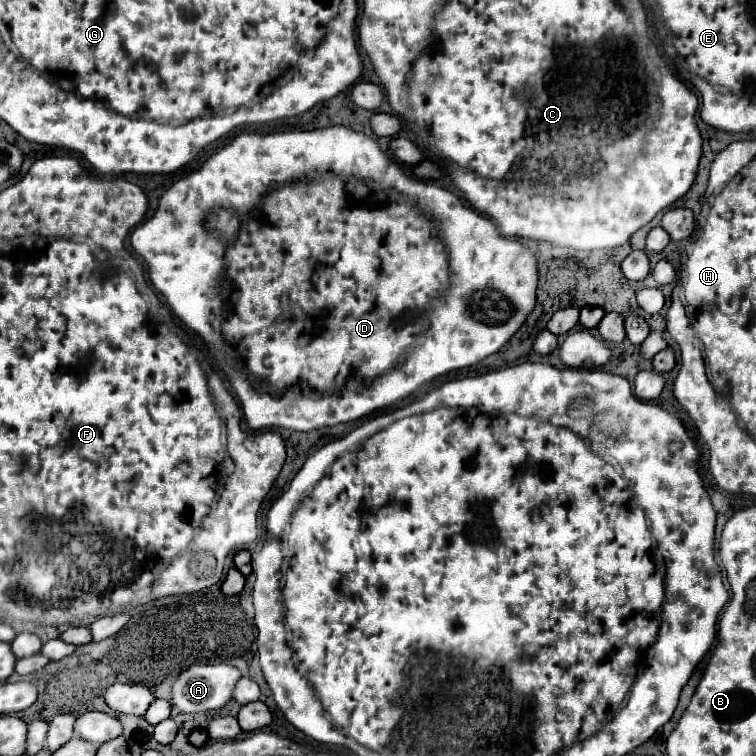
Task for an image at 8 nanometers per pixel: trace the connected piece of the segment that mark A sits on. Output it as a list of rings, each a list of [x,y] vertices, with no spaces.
[[[195,663],[189,669],[185,669],[185,673],[181,673],[173,683],[171,705],[183,713],[221,709],[233,697],[233,689],[239,679],[241,679],[239,669],[229,663]]]

